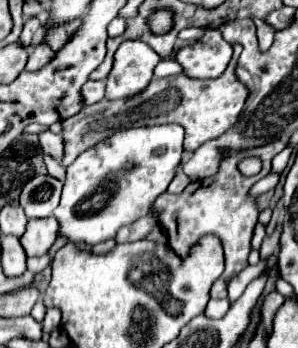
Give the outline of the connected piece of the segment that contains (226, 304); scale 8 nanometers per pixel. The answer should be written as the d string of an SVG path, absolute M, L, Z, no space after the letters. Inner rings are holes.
M224 298L224 300L210 300L208 302L208 308L206 308L206 316L208 318L222 318L230 308L230 300Z

